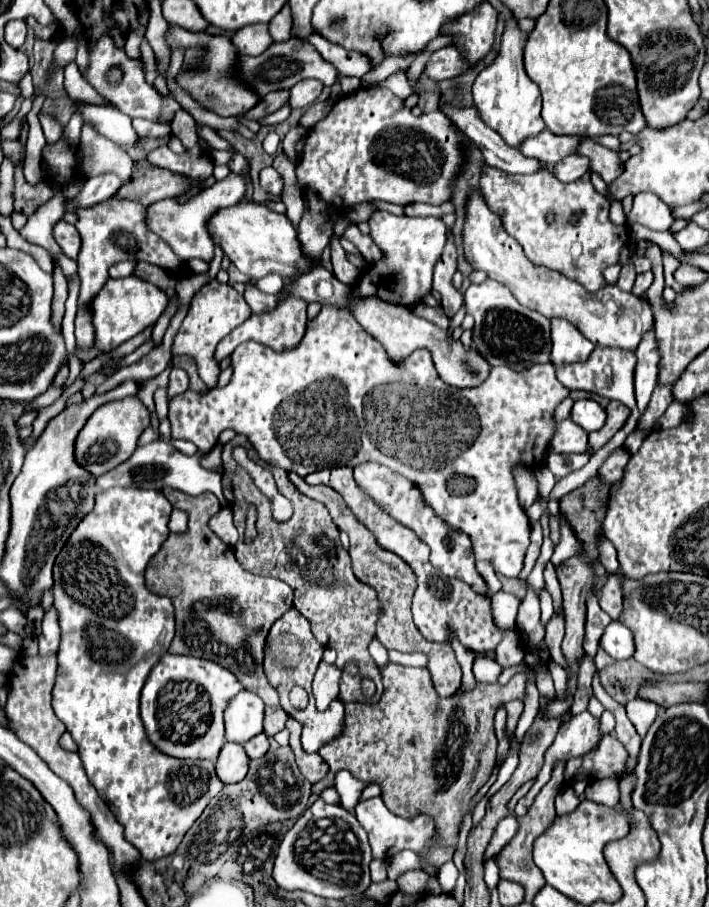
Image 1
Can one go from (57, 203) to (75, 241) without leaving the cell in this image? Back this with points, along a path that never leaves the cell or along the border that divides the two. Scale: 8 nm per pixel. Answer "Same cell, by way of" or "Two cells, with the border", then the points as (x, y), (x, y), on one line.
Two cells, with the border (63, 219), (55, 224), (53, 236), (61, 250), (68, 256), (68, 259), (76, 259)

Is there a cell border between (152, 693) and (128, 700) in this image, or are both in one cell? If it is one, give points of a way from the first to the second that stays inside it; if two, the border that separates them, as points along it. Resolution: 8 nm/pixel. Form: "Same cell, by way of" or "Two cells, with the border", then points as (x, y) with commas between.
Two cells, with the border (168, 653), (163, 654), (159, 662), (153, 666), (140, 695), (140, 715), (146, 735), (159, 748)

